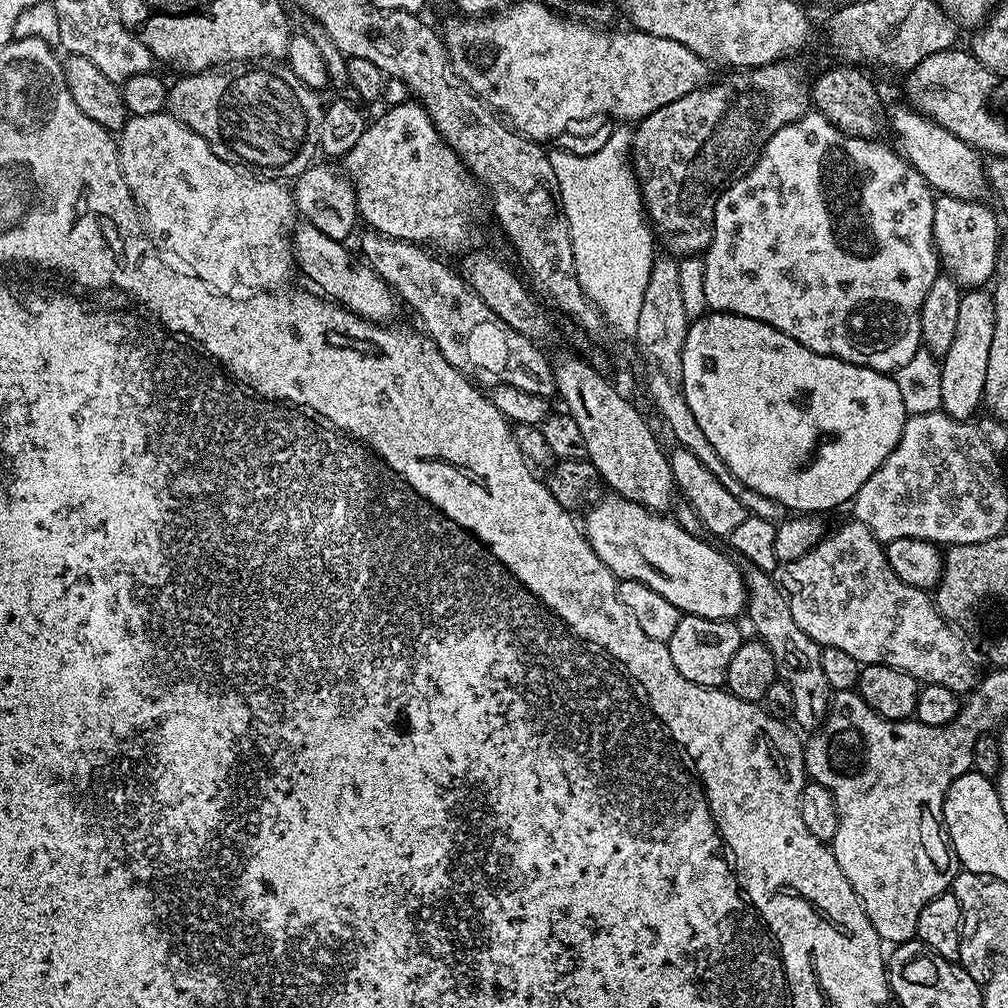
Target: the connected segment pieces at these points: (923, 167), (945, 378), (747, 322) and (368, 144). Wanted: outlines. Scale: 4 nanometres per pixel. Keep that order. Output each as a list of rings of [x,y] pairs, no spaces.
[[[911,106],[903,107],[893,112],[891,109],[890,128],[892,126],[900,135],[899,147],[904,159],[915,166],[918,174],[922,174],[922,178],[937,193],[958,196],[963,200],[979,197],[979,192],[986,188],[986,164],[983,159],[980,161],[981,153],[941,124],[935,124],[929,116],[923,116]]]
[[[976,286],[965,291],[958,302],[958,323],[954,329],[954,342],[942,358],[942,402],[940,407],[956,420],[973,419],[972,415],[981,410],[986,383],[986,364],[989,361],[990,342],[993,341],[995,303],[993,293]]]
[[[709,311],[703,316],[695,317],[689,323],[684,349],[681,350],[681,366],[678,373],[679,383],[686,402],[690,406],[690,414],[694,414],[698,426],[702,426],[702,434],[710,438],[710,446],[718,450],[722,462],[750,490],[762,494],[774,501],[781,509],[792,508],[796,514],[828,514],[831,508],[839,504],[847,505],[855,500],[858,490],[886,462],[888,455],[898,446],[902,438],[904,422],[909,415],[902,406],[902,394],[898,394],[898,386],[891,375],[876,372],[872,368],[863,368],[861,364],[851,364],[836,356],[823,356],[790,338],[782,330],[770,326],[761,320],[739,316],[733,312]]]
[[[419,102],[411,103],[396,104],[386,109],[373,124],[371,121],[365,127],[362,138],[358,138],[358,142],[354,142],[352,149],[342,158],[343,171],[356,192],[359,219],[365,220],[369,229],[385,238],[441,248],[444,252],[463,253],[471,249],[475,245],[472,243],[480,236],[476,215],[480,212],[480,203],[483,200],[485,203],[485,189],[464,165],[459,154],[440,137],[440,131],[429,118],[428,111]]]

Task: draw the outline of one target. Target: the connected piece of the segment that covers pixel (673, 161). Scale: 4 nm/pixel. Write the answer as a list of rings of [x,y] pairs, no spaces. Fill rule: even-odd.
[[[772,63],[763,64],[760,68],[745,68],[743,70],[729,71],[729,76],[721,78],[717,84],[713,82],[705,83],[703,86],[695,88],[693,92],[680,96],[674,102],[670,102],[666,106],[662,106],[658,110],[654,110],[650,115],[645,116],[643,120],[635,125],[636,133],[633,131],[630,136],[630,163],[636,169],[636,178],[640,182],[641,189],[644,194],[644,211],[650,221],[651,227],[654,229],[655,235],[665,244],[669,253],[675,254],[680,258],[692,258],[697,254],[703,253],[707,249],[708,243],[712,240],[712,231],[714,230],[714,210],[716,203],[721,194],[736,180],[741,180],[745,174],[756,164],[760,152],[764,148],[764,144],[774,134],[787,124],[792,124],[800,115],[807,113],[810,108],[810,84],[800,77],[800,72],[792,64]],[[772,80],[776,84],[780,84],[780,88],[772,88]],[[792,100],[796,103],[796,108],[788,108],[792,104]]]

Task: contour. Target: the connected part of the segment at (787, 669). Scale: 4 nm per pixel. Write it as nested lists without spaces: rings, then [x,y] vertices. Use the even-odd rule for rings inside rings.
[[[747,565],[743,571],[745,588],[748,590],[746,616],[749,616],[755,635],[774,654],[777,677],[787,685],[794,695],[793,721],[803,730],[810,730],[820,710],[831,703],[832,691],[822,671],[821,654],[823,649],[805,634],[794,621],[788,597],[779,588],[779,583],[767,572]]]

